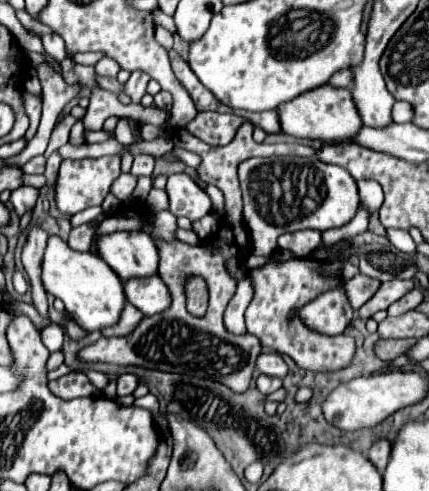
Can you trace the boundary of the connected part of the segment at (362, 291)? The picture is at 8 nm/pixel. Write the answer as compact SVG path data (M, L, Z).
M356 274L352 280L348 280L344 284L346 292L348 292L348 300L352 304L352 308L360 308L362 304L366 304L380 288L380 280L370 278L366 274Z

